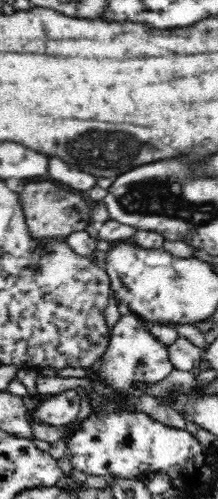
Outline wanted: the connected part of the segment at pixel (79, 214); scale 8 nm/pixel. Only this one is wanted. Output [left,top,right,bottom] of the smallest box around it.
[20,181,91,249]

